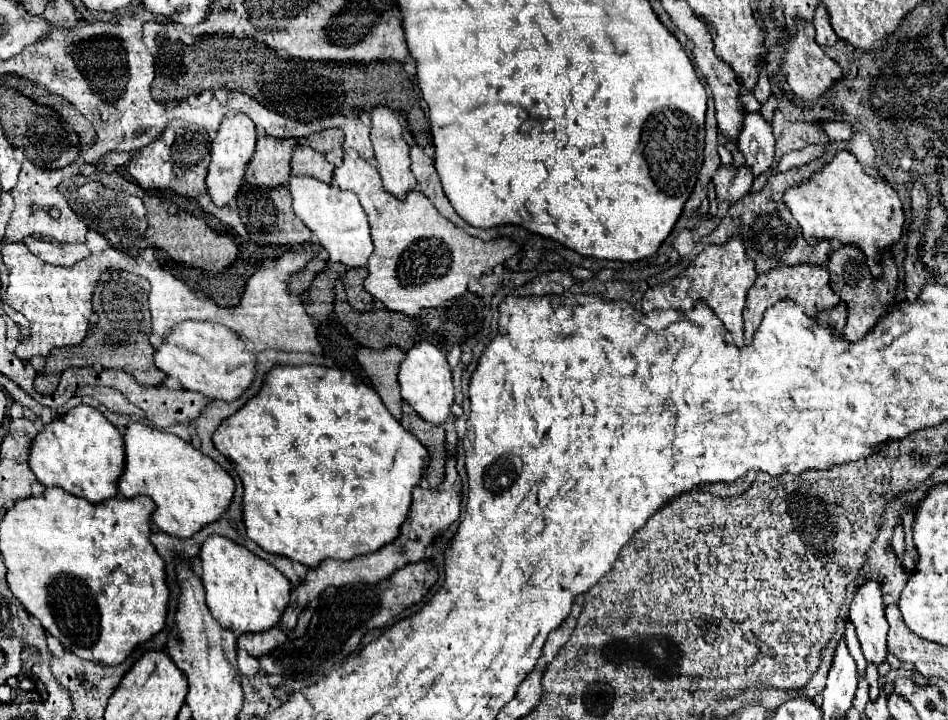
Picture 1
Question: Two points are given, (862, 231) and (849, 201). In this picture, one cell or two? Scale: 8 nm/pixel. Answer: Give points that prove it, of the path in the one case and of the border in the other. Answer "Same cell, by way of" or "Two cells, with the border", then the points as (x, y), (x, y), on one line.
Same cell, by way of (859, 228)

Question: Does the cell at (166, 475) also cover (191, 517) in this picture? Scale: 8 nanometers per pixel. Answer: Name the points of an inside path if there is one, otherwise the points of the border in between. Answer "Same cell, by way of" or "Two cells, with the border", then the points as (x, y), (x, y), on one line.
Same cell, by way of (199, 506)

